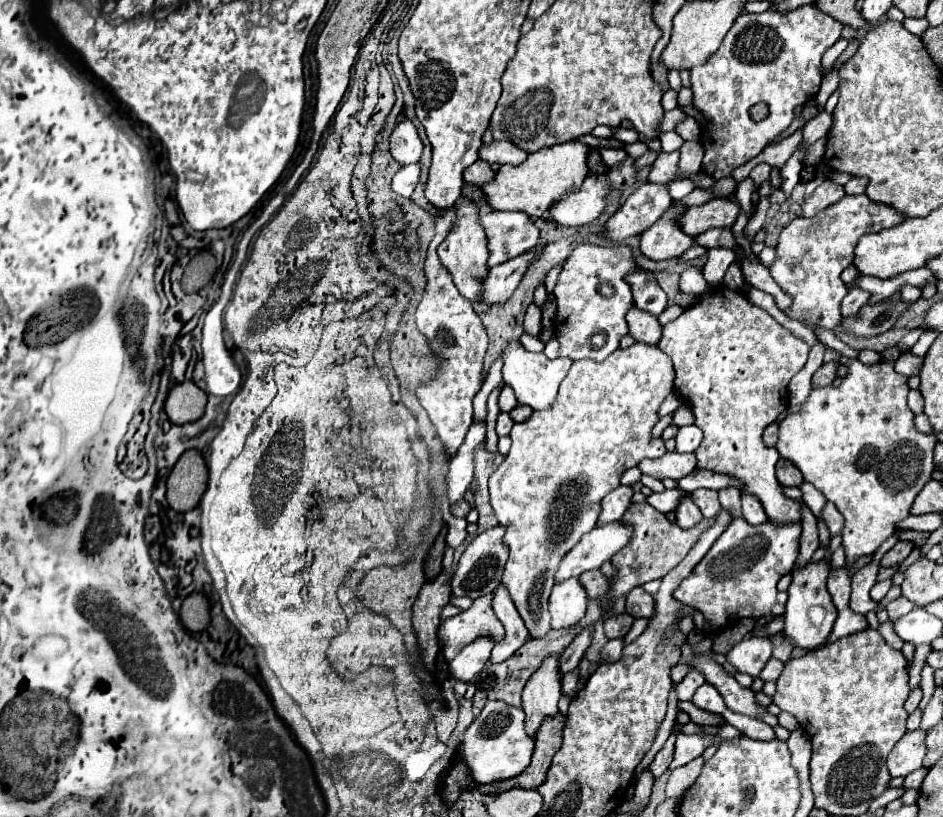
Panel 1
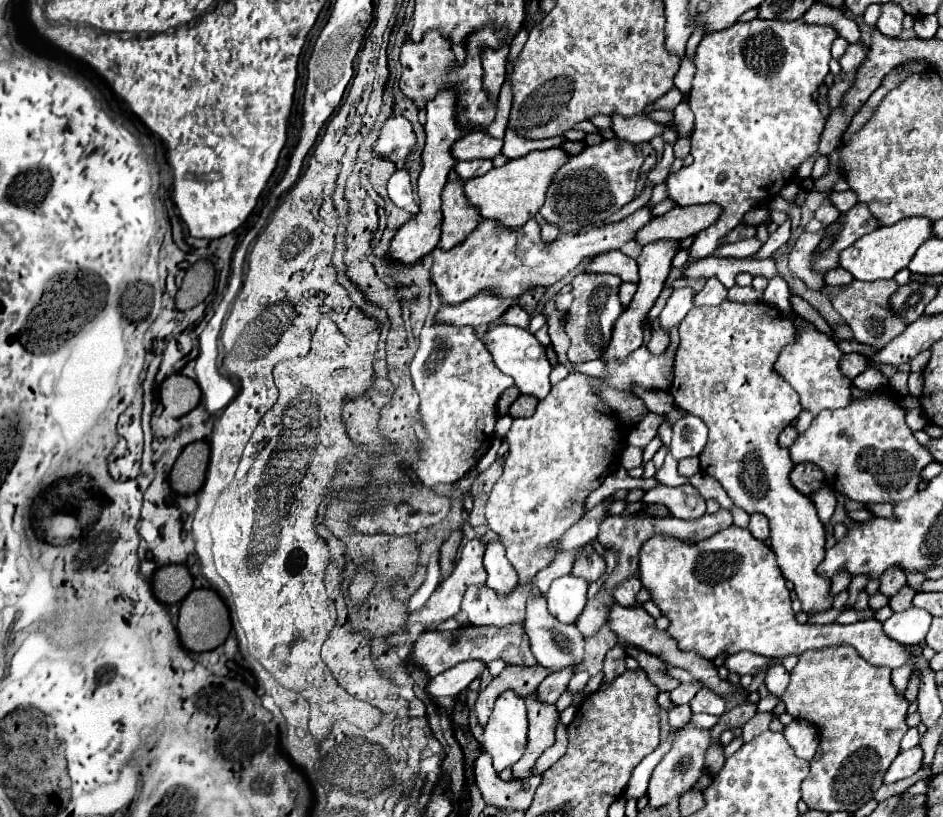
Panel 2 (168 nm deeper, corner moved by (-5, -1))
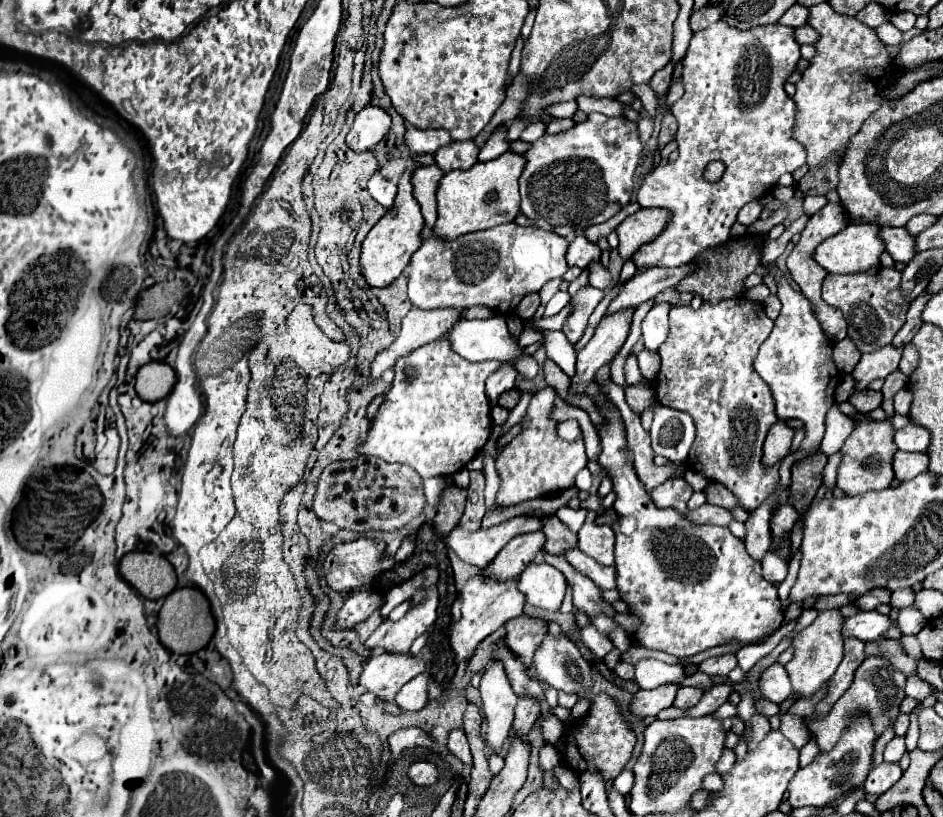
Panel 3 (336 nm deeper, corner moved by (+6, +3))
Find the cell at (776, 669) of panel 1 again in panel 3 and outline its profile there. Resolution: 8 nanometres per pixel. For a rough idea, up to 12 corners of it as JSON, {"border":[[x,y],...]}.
{"border":[[782,664],[762,672],[762,696],[782,704],[792,696],[792,684]]}

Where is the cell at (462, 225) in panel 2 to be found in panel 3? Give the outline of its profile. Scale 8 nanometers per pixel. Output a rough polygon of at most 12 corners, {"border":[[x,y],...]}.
{"border":[[416,166],[412,192],[430,228],[436,222],[436,188],[444,172]]}

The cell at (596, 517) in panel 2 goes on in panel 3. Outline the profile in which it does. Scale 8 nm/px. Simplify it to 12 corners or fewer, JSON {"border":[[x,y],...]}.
{"border":[[520,534],[498,552],[484,578],[518,578],[544,548],[544,534]]}

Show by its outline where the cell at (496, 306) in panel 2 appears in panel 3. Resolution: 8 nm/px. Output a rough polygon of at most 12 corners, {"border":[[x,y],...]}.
{"border":[[412,308],[398,338],[372,360],[366,382],[398,358],[442,338],[460,320],[456,308]]}

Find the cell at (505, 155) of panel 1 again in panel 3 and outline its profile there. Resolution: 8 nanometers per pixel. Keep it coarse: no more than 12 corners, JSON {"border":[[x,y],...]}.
{"border":[[406,128],[404,144],[412,152],[430,152],[450,144],[444,130]]}

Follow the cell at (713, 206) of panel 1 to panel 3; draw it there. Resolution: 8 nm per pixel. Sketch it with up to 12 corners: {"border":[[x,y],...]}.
{"border":[[640,208],[618,228],[624,260],[668,224],[664,208]]}

